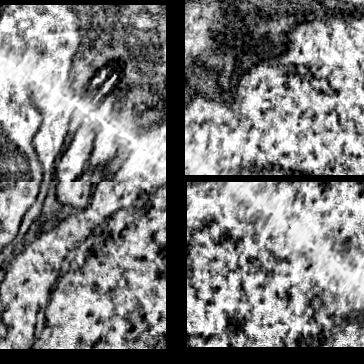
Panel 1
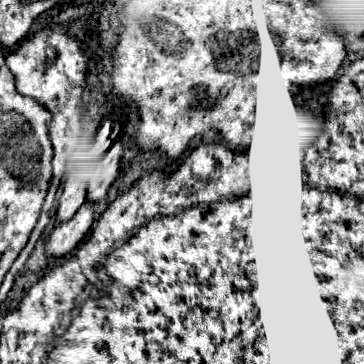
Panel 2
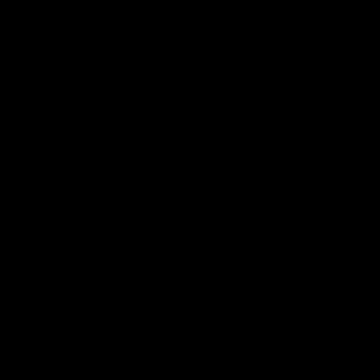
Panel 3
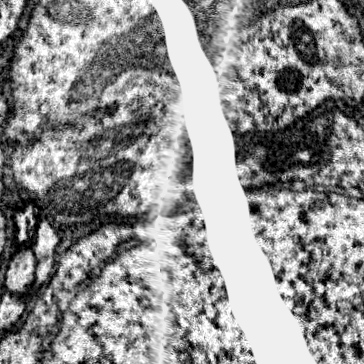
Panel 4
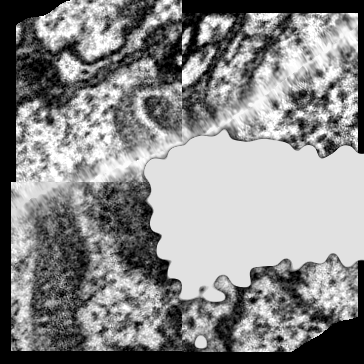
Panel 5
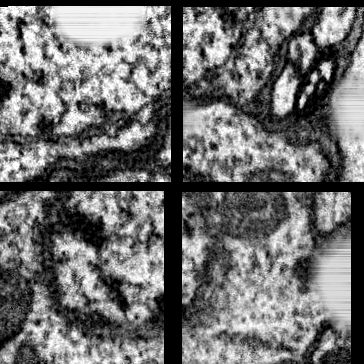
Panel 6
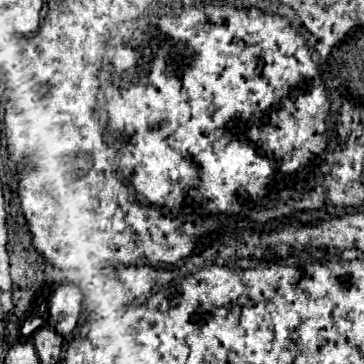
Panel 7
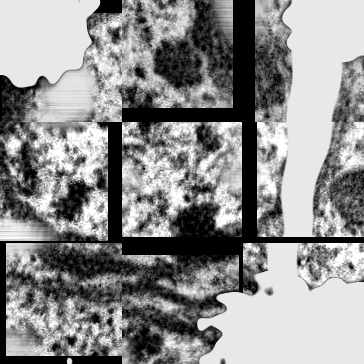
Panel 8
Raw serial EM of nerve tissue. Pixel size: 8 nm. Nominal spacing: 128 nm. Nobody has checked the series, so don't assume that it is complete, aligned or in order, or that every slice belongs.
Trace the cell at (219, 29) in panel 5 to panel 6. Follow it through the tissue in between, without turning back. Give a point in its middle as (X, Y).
(302, 53)

